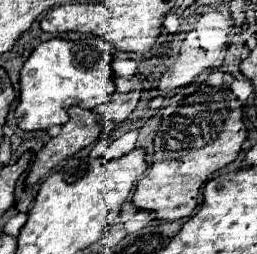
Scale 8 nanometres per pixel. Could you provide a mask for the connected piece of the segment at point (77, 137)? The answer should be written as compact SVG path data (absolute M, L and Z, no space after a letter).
M70 107L68 109L68 123L62 125L62 131L58 137L50 139L36 155L30 173L26 177L26 185L34 185L44 175L48 175L62 159L72 157L76 151L80 151L86 145L92 145L102 135L102 121L96 111L82 109L82 107Z

